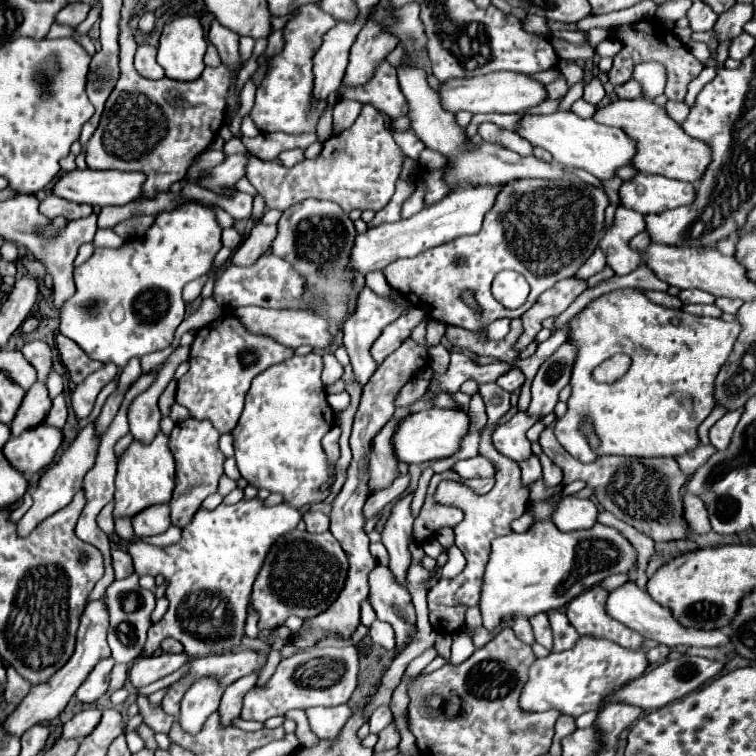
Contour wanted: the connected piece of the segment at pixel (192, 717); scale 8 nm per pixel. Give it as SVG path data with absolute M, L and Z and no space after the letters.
M204 677L202 681L196 681L180 701L178 723L182 725L182 729L190 735L196 735L198 731L202 731L206 719L214 711L218 711L220 697L222 697L222 691L220 691L218 679Z

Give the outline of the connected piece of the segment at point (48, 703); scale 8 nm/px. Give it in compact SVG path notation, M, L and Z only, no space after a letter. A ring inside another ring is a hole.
M92 601L88 603L88 607L84 609L84 615L80 619L80 627L78 627L78 641L76 641L76 651L74 655L68 659L68 663L58 669L50 679L46 679L40 685L34 685L34 689L26 695L26 699L8 715L8 719L4 721L6 731L14 733L14 735L22 735L26 729L30 729L36 723L44 723L44 721L52 721L56 719L66 703L70 701L70 697L76 693L78 685L82 685L82 681L88 677L90 669L94 669L94 665L102 659L110 655L110 647L106 643L106 631L108 631L108 621L106 621L106 607L102 605L102 601Z

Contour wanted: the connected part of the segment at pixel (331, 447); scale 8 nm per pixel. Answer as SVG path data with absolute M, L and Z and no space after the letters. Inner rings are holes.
M334 427L330 433L326 433L324 437L324 449L326 449L326 455L330 457L330 461L338 461L340 459L340 427Z

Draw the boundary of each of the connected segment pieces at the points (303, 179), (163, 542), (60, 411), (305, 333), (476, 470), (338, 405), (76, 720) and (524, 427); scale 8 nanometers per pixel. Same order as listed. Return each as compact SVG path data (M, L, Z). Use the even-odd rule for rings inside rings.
M364 105L360 117L348 131L324 143L318 159L304 159L294 167L284 167L278 161L262 161L252 157L246 169L246 177L264 197L266 209L284 211L290 205L312 197L334 201L346 213L350 213L352 209L380 211L394 195L394 185L400 177L402 163L404 153L396 145L390 129L386 127L382 113L372 105Z
M171 525L165 533L157 536L144 538L144 541L152 545L166 547L178 542L181 538L181 532L182 529Z
M58 395L58 397L54 399L52 411L48 413L48 417L46 417L44 423L62 429L64 423L66 423L66 419L68 419L68 403L66 403L66 397L64 397L64 395Z
M238 307L232 315L254 335L266 335L274 341L296 349L300 345L312 345L314 349L326 349L332 343L332 335L328 333L328 321L322 319L320 313L312 311L276 311L276 309L262 309L262 307Z
M482 455L464 459L454 463L452 467L462 479L474 479L474 477L492 477L494 475L494 465L490 465L488 459L484 459Z
M342 391L342 393L334 393L334 395L328 395L328 403L330 403L330 407L332 407L334 411L342 411L342 409L348 407L348 403L350 403L350 395L348 395L346 391Z
M84 709L84 711L76 713L70 721L66 721L62 725L62 737L64 739L72 739L72 737L84 739L86 735L92 733L94 725L98 725L100 717L102 717L102 713L98 709Z
M518 411L506 425L498 427L492 433L492 445L498 453L512 461L524 461L524 457L530 457L530 441L526 439L526 431L534 425L532 417L526 417L524 411Z

